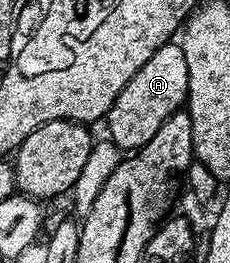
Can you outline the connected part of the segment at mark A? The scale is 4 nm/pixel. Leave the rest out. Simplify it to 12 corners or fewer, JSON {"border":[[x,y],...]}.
{"border":[[178,42],[161,45],[121,89],[106,134],[127,153],[187,101]]}

